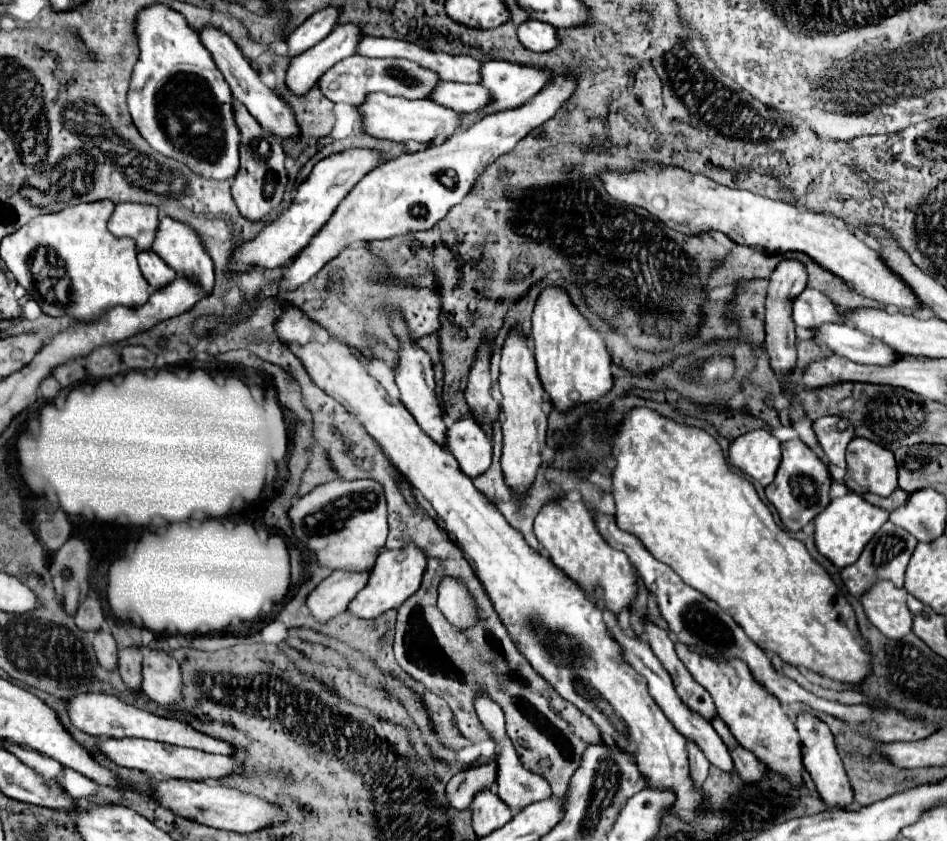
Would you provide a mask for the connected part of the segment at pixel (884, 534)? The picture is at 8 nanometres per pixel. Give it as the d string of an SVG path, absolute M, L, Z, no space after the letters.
M886 522L878 530L878 534L866 544L866 548L860 554L860 558L856 560L856 564L850 564L840 572L840 578L846 584L848 592L856 598L866 594L874 584L882 582L882 580L890 580L900 588L904 584L904 572L906 572L906 566L910 562L910 556L912 556L916 544L918 544L918 540L912 534L906 534L906 530L902 530L900 526L894 526L892 522Z

